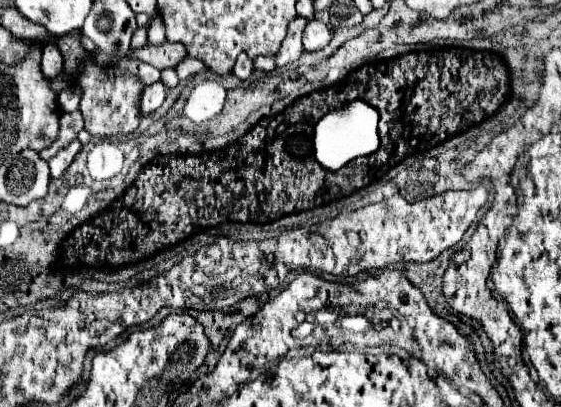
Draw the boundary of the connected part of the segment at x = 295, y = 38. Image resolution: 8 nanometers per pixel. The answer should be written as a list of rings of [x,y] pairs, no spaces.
[[[298,16],[296,20],[292,20],[288,24],[288,34],[286,34],[280,50],[274,56],[276,58],[276,66],[282,68],[282,66],[286,66],[286,64],[290,64],[290,62],[300,58],[300,54],[304,52],[304,48],[302,48],[302,32],[304,32],[306,24],[308,24],[308,20],[302,18],[302,16]]]

